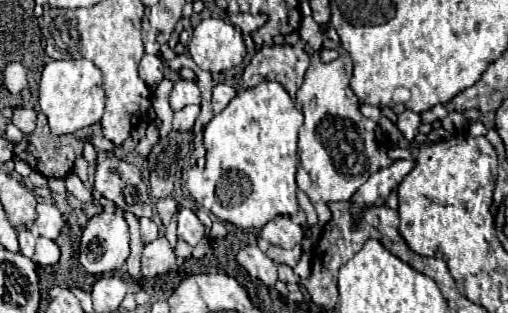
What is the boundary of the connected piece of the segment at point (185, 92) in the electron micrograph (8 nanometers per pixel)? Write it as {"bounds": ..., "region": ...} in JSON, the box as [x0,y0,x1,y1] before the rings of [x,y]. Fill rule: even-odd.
{"bounds":[170,79,200,111],"region":[[[178,79],[172,89],[172,95],[170,95],[170,107],[174,111],[180,111],[182,107],[186,107],[190,103],[200,103],[200,89],[194,81]]]}

